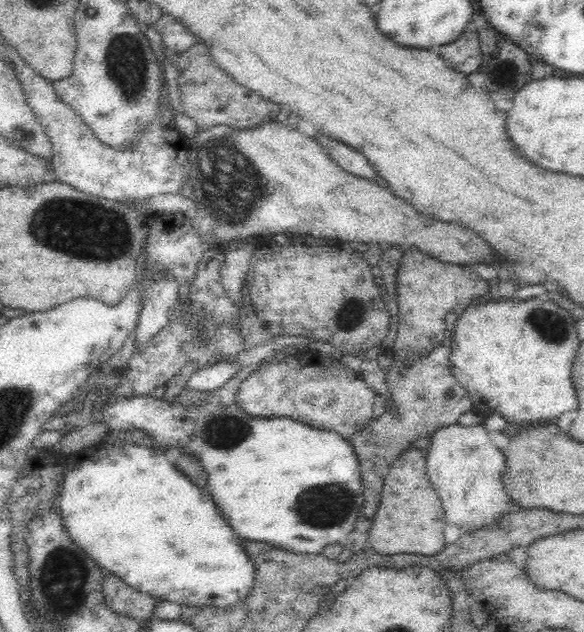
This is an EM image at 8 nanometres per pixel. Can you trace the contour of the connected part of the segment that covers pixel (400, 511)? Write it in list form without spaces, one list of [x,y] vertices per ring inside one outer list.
[[[412,445],[397,456],[384,479],[384,490],[372,528],[370,528],[369,546],[380,555],[411,553],[423,556],[435,556],[446,546],[444,528],[447,524],[438,493],[427,475],[426,450]]]

